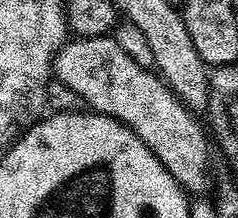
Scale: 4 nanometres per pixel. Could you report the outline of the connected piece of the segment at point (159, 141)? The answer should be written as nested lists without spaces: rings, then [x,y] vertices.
[[[73,37],[65,42],[64,47],[56,51],[54,78],[76,92],[95,113],[131,126],[146,148],[158,156],[166,172],[170,172],[170,176],[174,176],[174,180],[189,195],[204,196],[207,190],[209,193],[213,189],[214,177],[208,171],[210,138],[202,122],[200,127],[196,119],[199,117],[194,116],[193,111],[177,98],[159,73],[142,64],[134,64],[134,60],[118,48],[115,37]]]

